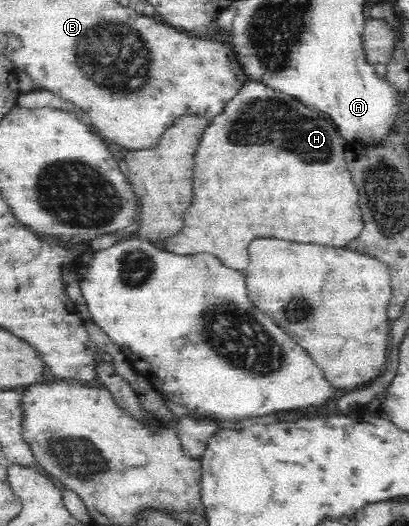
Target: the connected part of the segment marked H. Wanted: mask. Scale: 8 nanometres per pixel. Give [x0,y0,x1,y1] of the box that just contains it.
[158,80,363,272]

